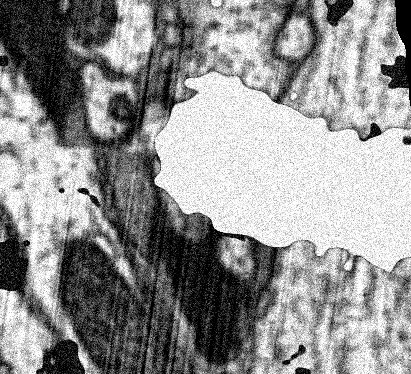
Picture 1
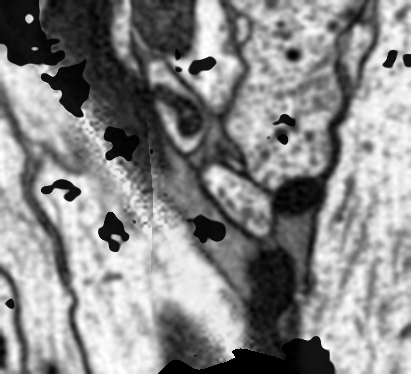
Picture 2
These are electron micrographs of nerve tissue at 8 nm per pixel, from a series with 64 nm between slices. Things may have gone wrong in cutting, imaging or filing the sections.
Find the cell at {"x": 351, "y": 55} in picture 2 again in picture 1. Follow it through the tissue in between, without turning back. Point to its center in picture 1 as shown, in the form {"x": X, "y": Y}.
{"x": 297, "y": 37}

